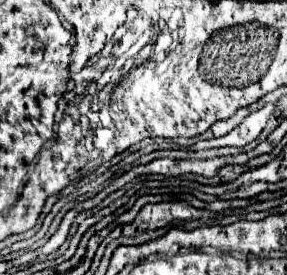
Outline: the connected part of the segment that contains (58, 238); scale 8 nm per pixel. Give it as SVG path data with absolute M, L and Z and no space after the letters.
M74 209L74 211L68 211L66 215L64 215L64 219L62 219L62 223L60 223L60 227L58 227L58 231L48 239L48 243L44 245L44 249L40 249L40 253L44 253L44 255L48 255L48 253L52 253L52 251L56 251L56 249L60 249L60 245L66 241L66 237L68 237L68 231L70 231L70 225L72 225L72 221L74 221L74 217L78 215L78 209Z

